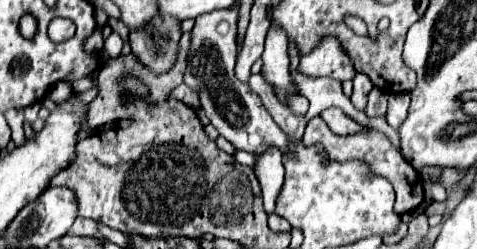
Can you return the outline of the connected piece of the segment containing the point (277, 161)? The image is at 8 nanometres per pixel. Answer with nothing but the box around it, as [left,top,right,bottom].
[254,148,290,232]

